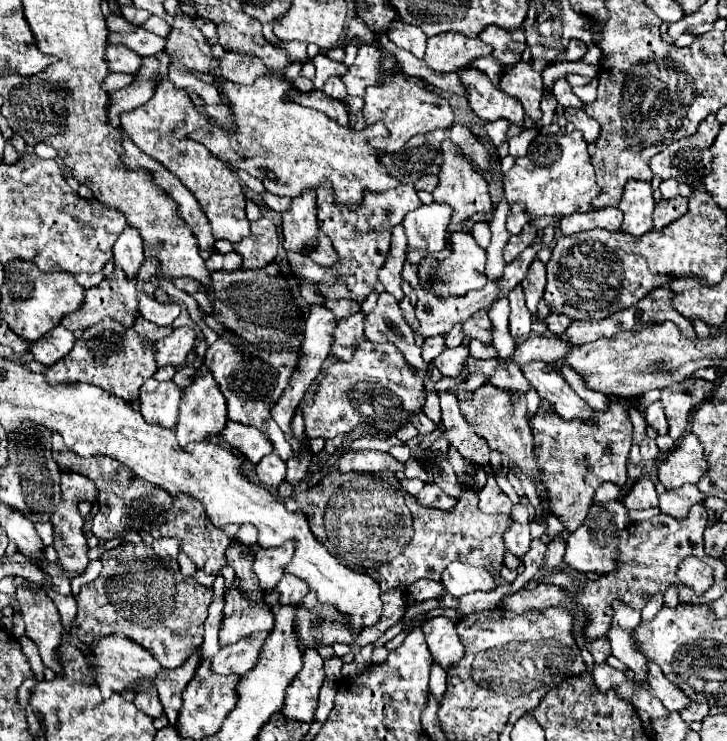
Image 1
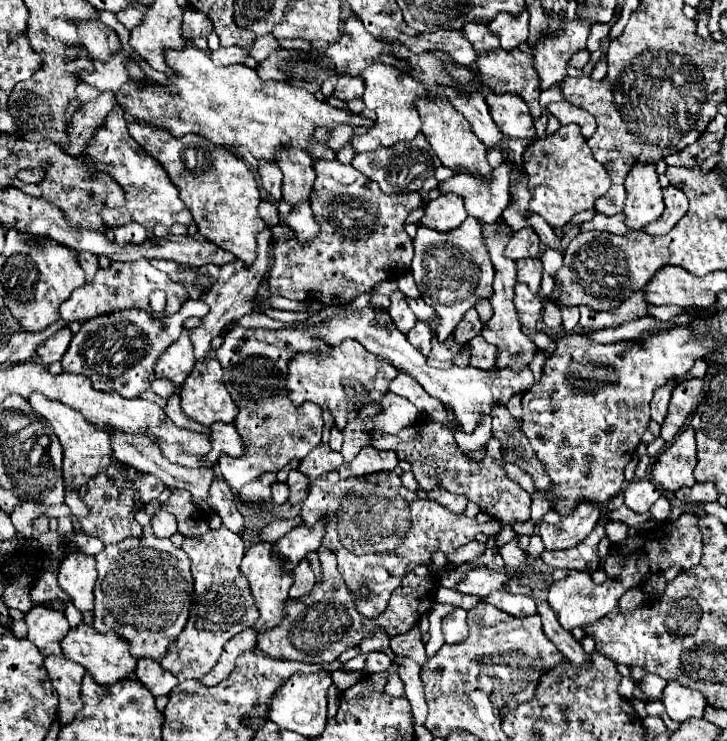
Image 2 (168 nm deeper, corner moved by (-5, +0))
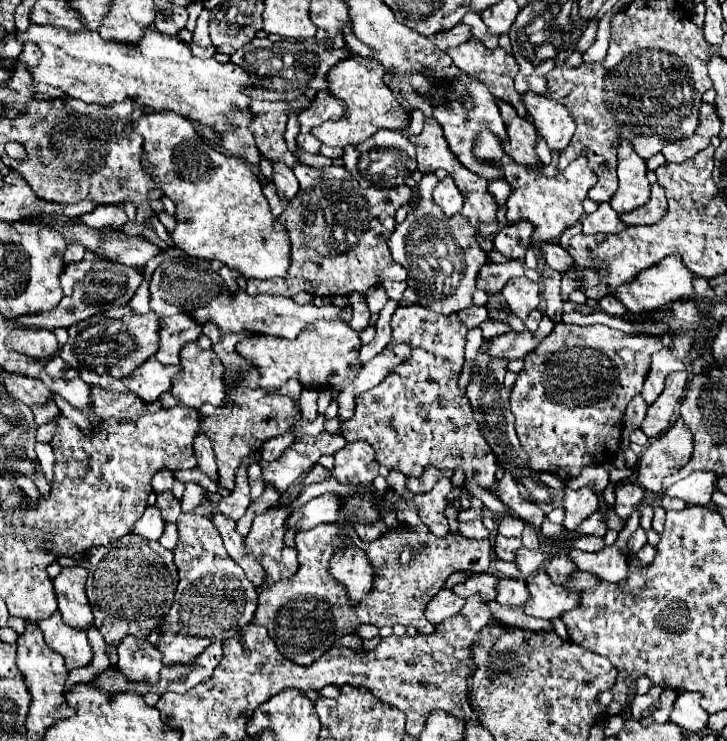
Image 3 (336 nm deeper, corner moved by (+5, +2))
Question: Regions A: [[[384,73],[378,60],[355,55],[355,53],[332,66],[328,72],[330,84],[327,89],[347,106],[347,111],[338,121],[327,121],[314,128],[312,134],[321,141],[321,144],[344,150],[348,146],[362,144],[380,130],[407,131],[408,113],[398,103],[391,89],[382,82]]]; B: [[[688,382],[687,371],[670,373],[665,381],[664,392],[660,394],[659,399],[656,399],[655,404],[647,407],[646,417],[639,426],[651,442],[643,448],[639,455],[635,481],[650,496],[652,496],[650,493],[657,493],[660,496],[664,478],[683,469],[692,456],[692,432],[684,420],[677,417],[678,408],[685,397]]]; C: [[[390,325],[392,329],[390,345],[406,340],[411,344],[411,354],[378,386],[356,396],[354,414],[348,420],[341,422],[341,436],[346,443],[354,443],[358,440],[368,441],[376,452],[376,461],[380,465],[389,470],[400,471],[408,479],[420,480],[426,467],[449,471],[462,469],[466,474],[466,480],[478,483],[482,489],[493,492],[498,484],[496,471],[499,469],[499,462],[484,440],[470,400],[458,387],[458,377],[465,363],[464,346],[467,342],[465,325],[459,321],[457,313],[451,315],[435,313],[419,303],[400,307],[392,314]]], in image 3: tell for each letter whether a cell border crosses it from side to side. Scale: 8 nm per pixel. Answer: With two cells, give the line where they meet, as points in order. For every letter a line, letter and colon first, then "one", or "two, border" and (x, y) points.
A: one
B: two, border (676, 415), (670, 422), (670, 426), (659, 436), (651, 440)
C: one

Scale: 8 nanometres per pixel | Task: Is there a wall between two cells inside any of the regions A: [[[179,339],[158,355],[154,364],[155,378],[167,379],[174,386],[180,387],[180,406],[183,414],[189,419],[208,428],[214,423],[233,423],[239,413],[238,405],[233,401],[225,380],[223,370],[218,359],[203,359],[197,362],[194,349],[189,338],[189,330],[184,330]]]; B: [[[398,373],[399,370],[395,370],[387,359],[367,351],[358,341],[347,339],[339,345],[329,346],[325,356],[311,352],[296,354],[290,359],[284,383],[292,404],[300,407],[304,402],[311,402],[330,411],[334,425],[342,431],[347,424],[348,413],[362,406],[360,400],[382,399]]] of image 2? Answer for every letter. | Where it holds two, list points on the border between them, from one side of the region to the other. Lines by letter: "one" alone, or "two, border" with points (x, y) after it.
A: two, border (197, 362), (188, 374), (180, 386)
B: one

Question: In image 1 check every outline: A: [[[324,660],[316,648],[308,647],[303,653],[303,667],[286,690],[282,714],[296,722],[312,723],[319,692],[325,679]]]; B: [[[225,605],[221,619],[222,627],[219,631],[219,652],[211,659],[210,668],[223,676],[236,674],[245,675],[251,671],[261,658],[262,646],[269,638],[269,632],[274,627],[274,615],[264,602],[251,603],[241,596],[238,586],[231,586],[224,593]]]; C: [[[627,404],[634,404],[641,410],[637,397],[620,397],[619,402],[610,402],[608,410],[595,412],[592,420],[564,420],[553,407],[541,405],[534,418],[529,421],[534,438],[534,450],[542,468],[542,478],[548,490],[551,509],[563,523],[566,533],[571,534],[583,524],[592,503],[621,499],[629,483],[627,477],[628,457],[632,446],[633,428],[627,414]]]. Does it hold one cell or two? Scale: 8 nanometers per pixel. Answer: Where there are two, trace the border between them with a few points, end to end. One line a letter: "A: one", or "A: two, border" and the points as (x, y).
A: one
B: two, border (268, 632), (257, 631), (247, 638), (221, 648)
C: two, border (625, 487), (612, 481), (603, 482), (594, 492), (592, 497), (594, 502)

